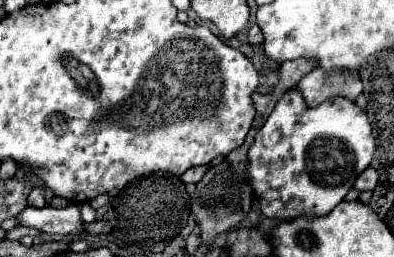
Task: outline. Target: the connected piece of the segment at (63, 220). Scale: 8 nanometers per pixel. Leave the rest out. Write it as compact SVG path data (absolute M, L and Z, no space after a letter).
M70 204L68 208L60 208L60 210L52 206L44 206L44 208L28 206L16 216L16 220L20 226L30 226L40 232L60 234L60 236L80 234L84 224L80 218L78 204Z

